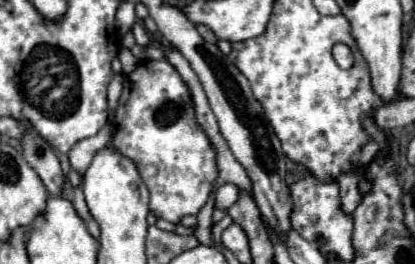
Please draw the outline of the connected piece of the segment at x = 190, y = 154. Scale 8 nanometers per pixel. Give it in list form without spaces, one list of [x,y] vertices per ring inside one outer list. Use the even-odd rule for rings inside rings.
[[[146,60],[136,66],[124,80],[124,92],[120,96],[120,104],[114,120],[114,138],[112,144],[128,158],[132,158],[138,166],[138,172],[144,184],[150,190],[150,212],[156,218],[164,218],[168,222],[180,222],[186,214],[198,214],[206,204],[218,176],[216,168],[216,150],[212,148],[208,136],[200,128],[194,116],[194,108],[190,102],[190,92],[180,74],[166,60]]]

